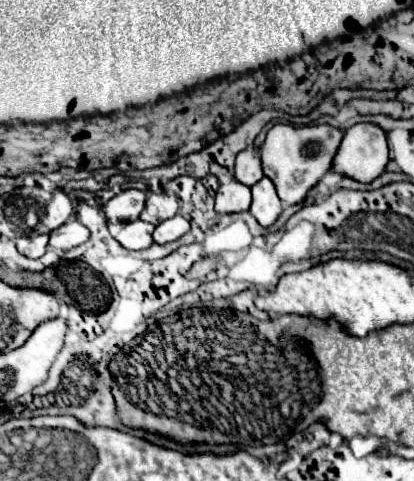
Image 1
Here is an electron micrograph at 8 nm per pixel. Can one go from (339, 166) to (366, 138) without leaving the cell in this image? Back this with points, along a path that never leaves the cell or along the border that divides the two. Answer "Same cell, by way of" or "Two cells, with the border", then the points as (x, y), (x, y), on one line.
Same cell, by way of (351, 150)

